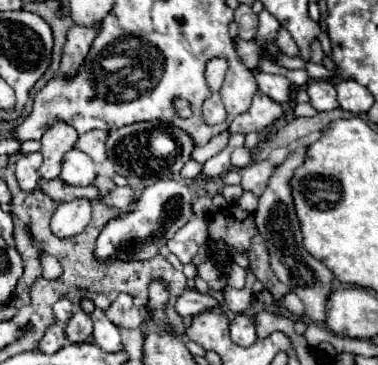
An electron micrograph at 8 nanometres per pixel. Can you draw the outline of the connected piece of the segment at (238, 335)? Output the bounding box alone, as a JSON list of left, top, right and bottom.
[230,314,256,346]

